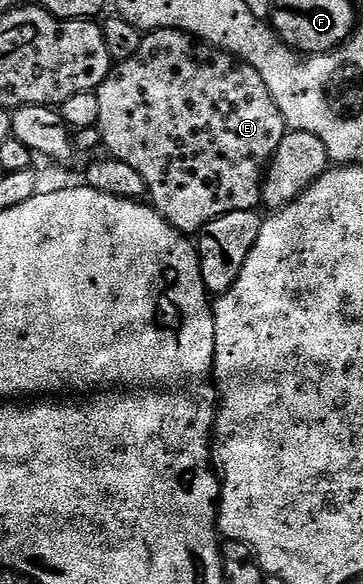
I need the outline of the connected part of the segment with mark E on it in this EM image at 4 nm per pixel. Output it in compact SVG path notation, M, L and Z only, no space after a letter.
M164 27L161 31L151 31L143 34L140 41L140 49L128 57L128 61L114 63L111 66L108 77L98 87L96 92L100 101L100 117L97 129L102 135L102 147L113 158L124 161L124 165L132 165L140 177L146 182L146 195L155 211L167 219L169 223L180 232L197 233L208 221L220 217L224 213L236 213L237 211L253 211L262 203L262 180L264 172L271 159L274 158L276 149L288 130L280 109L276 109L276 101L272 101L272 93L268 93L268 85L264 85L264 77L252 69L242 59L237 59L227 51L220 51L217 47L194 38L186 31L180 31L177 27Z

